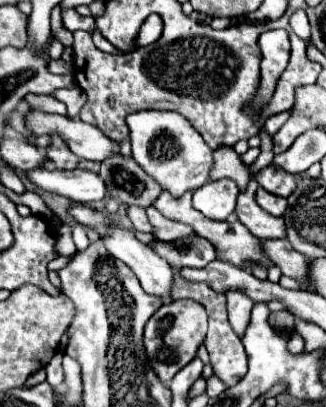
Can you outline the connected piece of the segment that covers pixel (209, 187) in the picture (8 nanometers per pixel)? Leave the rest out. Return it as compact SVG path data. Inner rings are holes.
M223 178L217 182L207 182L193 194L193 206L211 220L227 220L235 210L239 186L235 180Z

